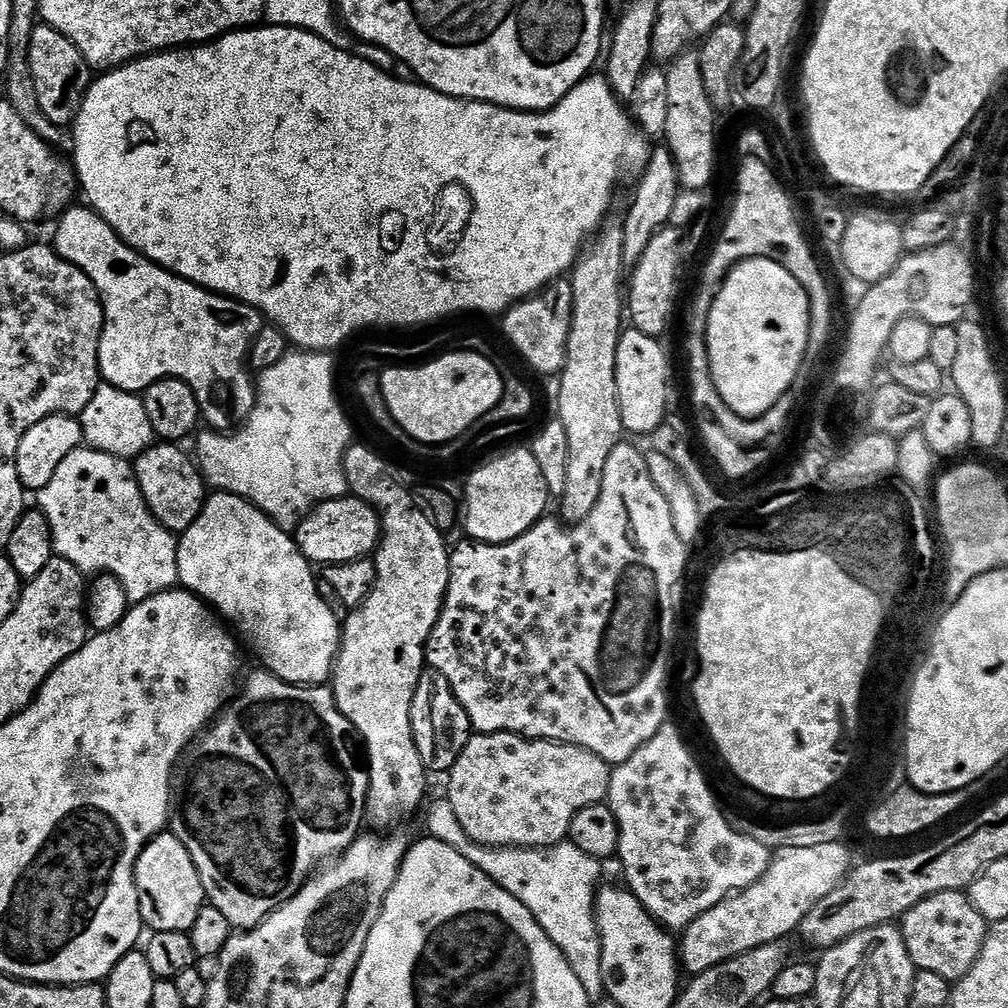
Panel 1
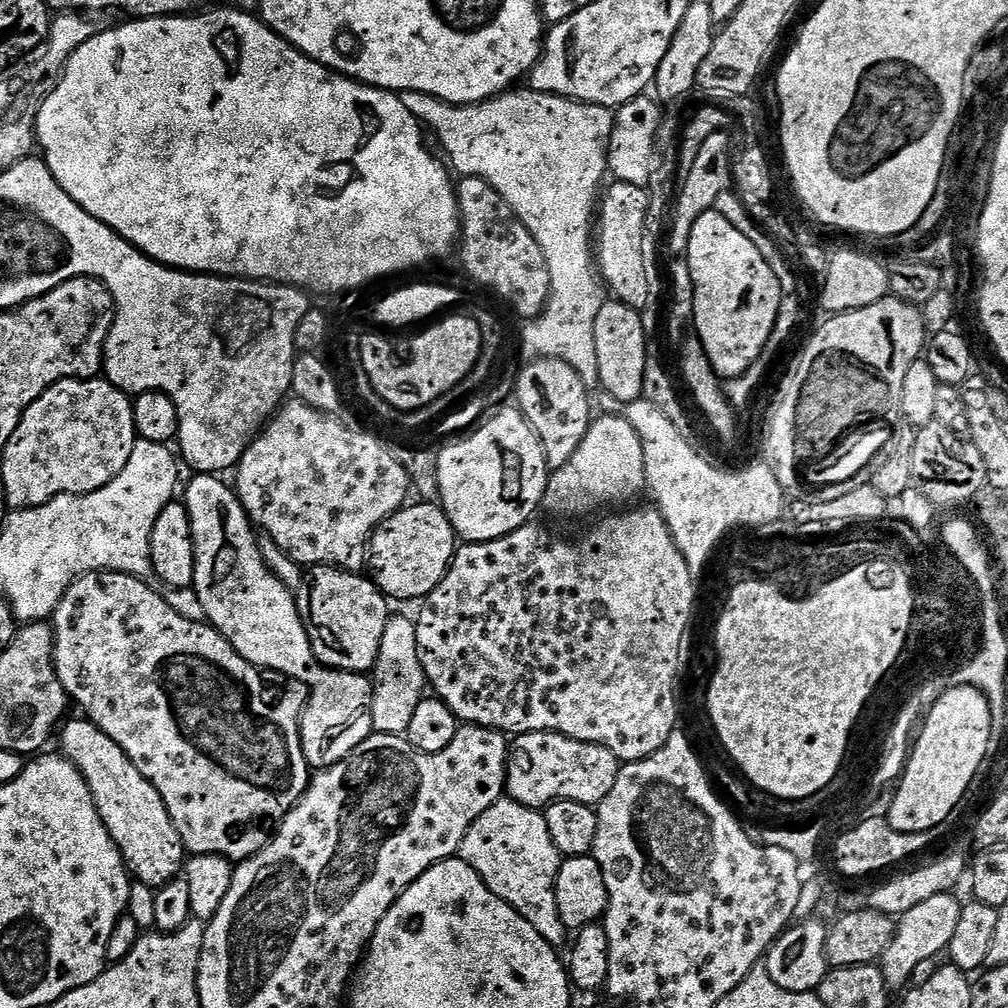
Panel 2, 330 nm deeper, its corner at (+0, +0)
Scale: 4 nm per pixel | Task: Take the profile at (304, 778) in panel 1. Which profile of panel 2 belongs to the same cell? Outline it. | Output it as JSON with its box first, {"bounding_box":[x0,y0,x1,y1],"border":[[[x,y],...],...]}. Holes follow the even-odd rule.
{"bounding_box":[50,572,310,862],"border":[[[87,572],[66,590],[62,602],[50,617],[52,633],[56,636],[54,662],[56,673],[69,697],[84,707],[83,715],[96,724],[128,755],[136,769],[162,794],[166,810],[174,822],[174,830],[182,838],[185,849],[197,856],[225,856],[233,862],[243,862],[257,856],[272,839],[279,823],[302,799],[310,781],[310,769],[300,741],[300,715],[308,704],[310,689],[301,680],[285,676],[276,670],[261,671],[246,662],[230,646],[230,642],[211,624],[182,618],[170,607],[163,595],[159,596],[148,585],[147,579],[125,572]]]}

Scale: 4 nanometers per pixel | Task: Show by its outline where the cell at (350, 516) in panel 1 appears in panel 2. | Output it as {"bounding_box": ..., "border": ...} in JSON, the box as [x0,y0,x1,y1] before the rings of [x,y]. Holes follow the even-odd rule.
{"bounding_box":[366,502,458,601],"border":[[[436,502],[417,503],[409,503],[398,509],[390,518],[386,518],[386,522],[376,527],[376,532],[372,535],[372,543],[368,545],[366,564],[369,569],[372,567],[371,579],[375,580],[380,591],[393,601],[423,601],[424,597],[429,596],[438,586],[438,582],[442,582],[442,578],[448,573],[448,567],[452,564],[452,558],[458,547],[456,531],[453,530],[443,507]]]}

